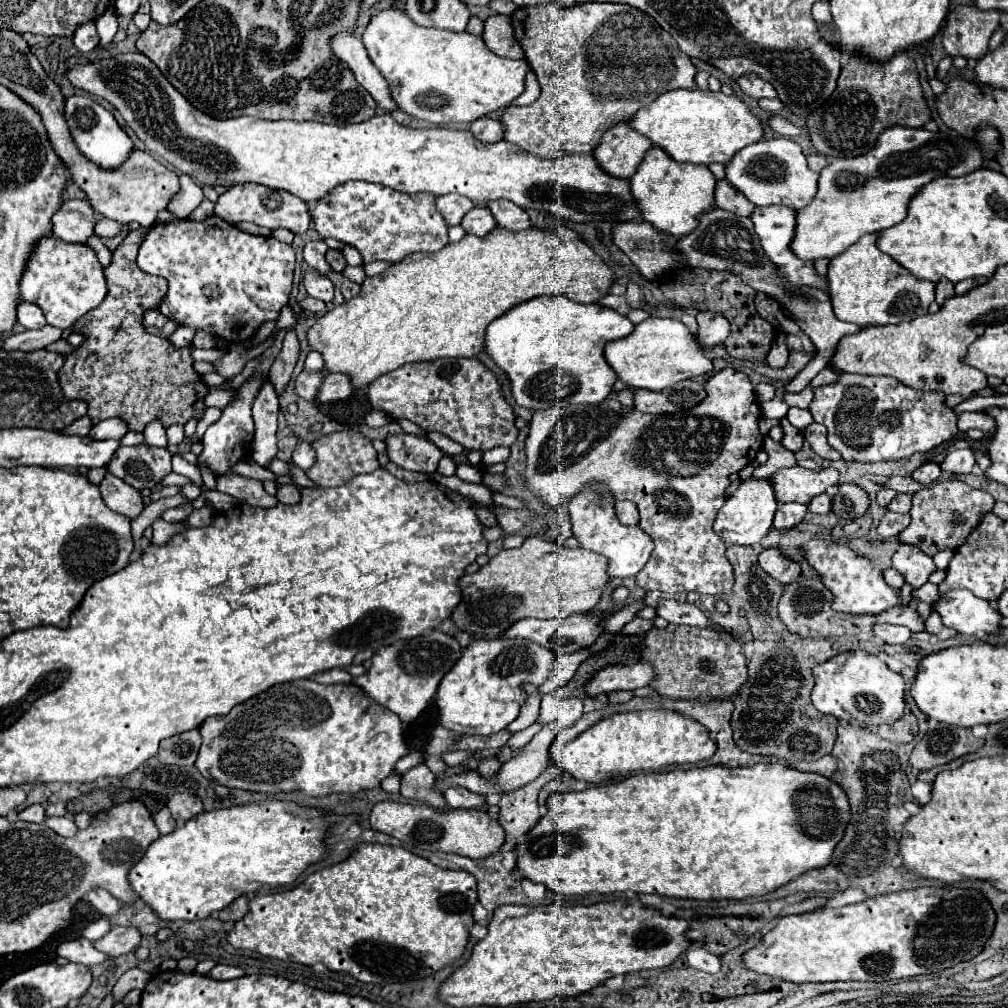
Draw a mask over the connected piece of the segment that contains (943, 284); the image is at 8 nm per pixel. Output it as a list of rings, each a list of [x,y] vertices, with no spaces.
[[[941,279],[941,281],[937,283],[937,287],[935,287],[935,301],[937,301],[939,305],[943,305],[943,301],[949,299],[949,297],[953,297],[953,295],[955,295],[953,283],[951,283],[949,279]]]

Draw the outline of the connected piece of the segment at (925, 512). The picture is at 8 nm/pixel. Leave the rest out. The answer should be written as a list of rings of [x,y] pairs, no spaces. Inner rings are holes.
[[[937,481],[929,487],[917,491],[913,495],[913,507],[911,507],[911,523],[897,535],[899,543],[915,545],[925,555],[933,557],[937,551],[943,549],[957,549],[969,533],[979,525],[981,515],[989,513],[993,509],[995,501],[987,491],[973,489],[961,481]]]

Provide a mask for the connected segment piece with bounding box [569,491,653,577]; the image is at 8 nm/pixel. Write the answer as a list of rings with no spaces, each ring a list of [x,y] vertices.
[[[583,491],[569,503],[569,513],[571,513],[571,523],[573,523],[573,537],[579,541],[581,549],[589,549],[595,553],[601,553],[607,557],[607,575],[611,577],[629,577],[637,575],[641,567],[649,561],[649,555],[653,551],[651,539],[637,527],[625,527],[619,523],[613,503],[603,503],[603,501],[613,501],[613,495],[609,491],[603,493],[591,493]]]

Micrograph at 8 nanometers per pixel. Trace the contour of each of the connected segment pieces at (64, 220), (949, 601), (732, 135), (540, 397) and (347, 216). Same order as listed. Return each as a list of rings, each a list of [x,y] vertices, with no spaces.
[[[65,199],[53,215],[53,235],[65,243],[87,243],[95,229],[95,215],[87,201]]]
[[[949,591],[935,603],[935,609],[943,619],[943,625],[953,627],[963,635],[975,635],[977,631],[1001,631],[1001,613],[995,609],[995,605],[981,597],[975,597],[971,591]]]
[[[675,89],[659,95],[629,119],[629,127],[645,135],[655,147],[661,147],[671,159],[695,165],[725,165],[739,149],[763,137],[759,119],[739,97],[701,89]]]
[[[533,297],[511,307],[487,325],[485,353],[509,377],[511,395],[527,409],[569,407],[577,403],[601,403],[617,381],[615,371],[603,357],[607,341],[633,331],[633,323],[613,309],[597,303],[575,303],[567,297]]]
[[[349,181],[339,185],[317,203],[311,217],[323,237],[353,245],[361,253],[363,263],[379,259],[397,263],[411,253],[439,251],[449,243],[445,221],[435,209],[435,195],[405,195],[377,183]]]

